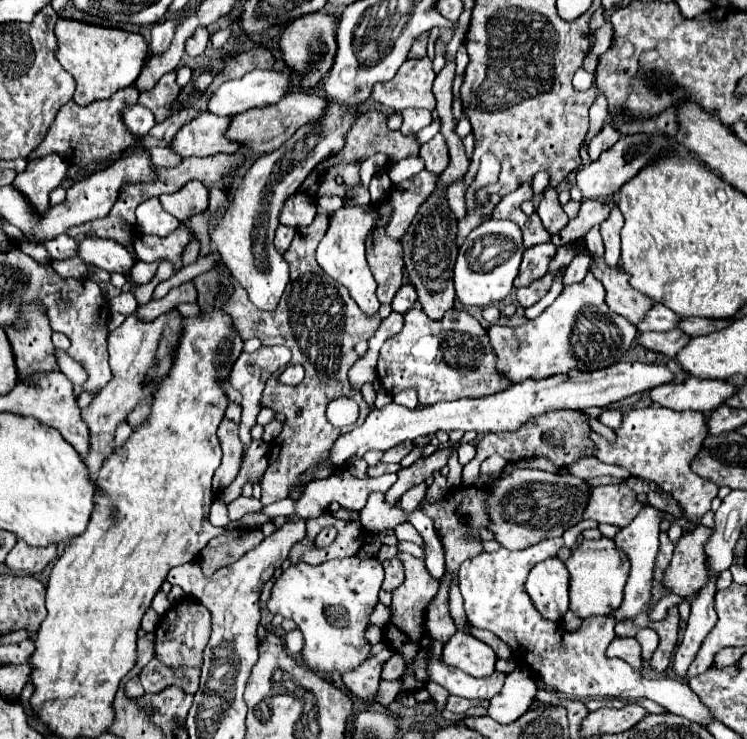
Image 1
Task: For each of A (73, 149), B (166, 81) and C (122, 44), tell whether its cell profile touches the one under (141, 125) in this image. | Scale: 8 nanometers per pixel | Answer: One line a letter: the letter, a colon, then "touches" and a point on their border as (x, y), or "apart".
A: touches (124, 122)
B: touches (149, 110)
C: apart

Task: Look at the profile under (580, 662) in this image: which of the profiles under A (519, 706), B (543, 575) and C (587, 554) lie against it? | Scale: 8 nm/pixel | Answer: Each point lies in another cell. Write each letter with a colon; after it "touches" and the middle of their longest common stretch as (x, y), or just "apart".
A: touches (530, 669)
B: touches (529, 595)
C: touches (598, 615)

